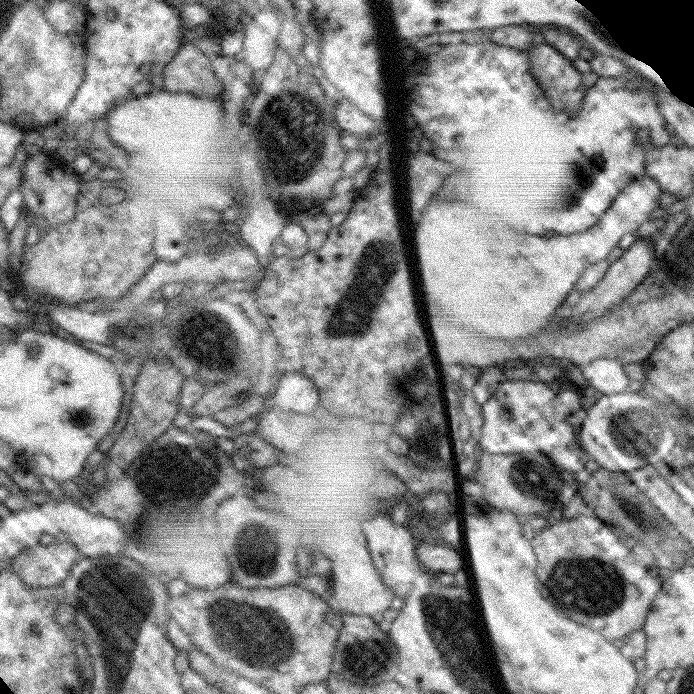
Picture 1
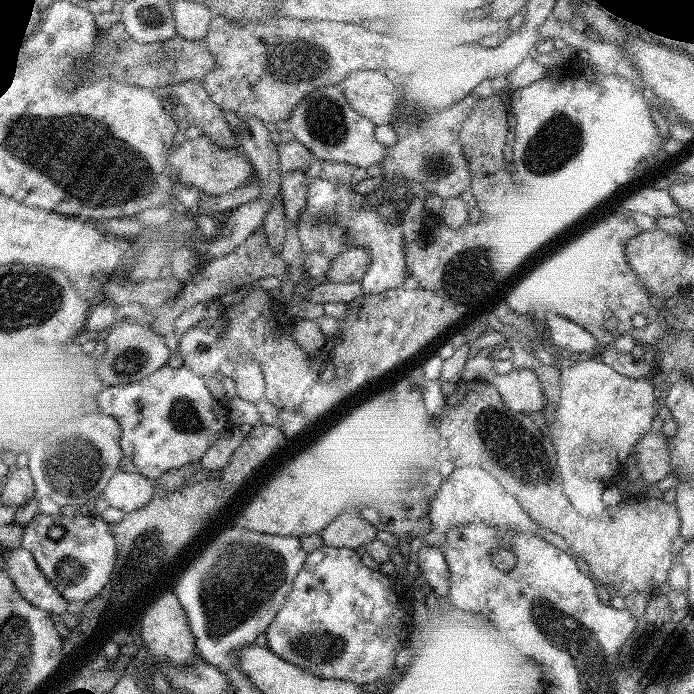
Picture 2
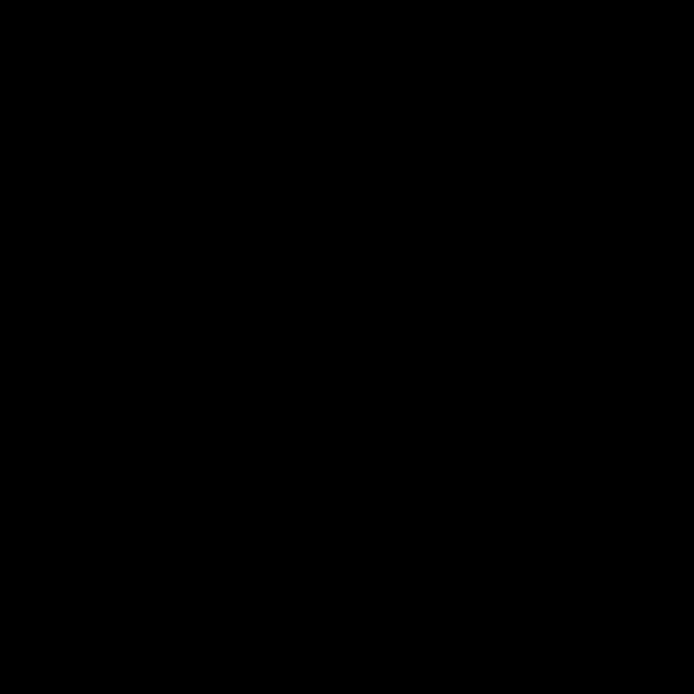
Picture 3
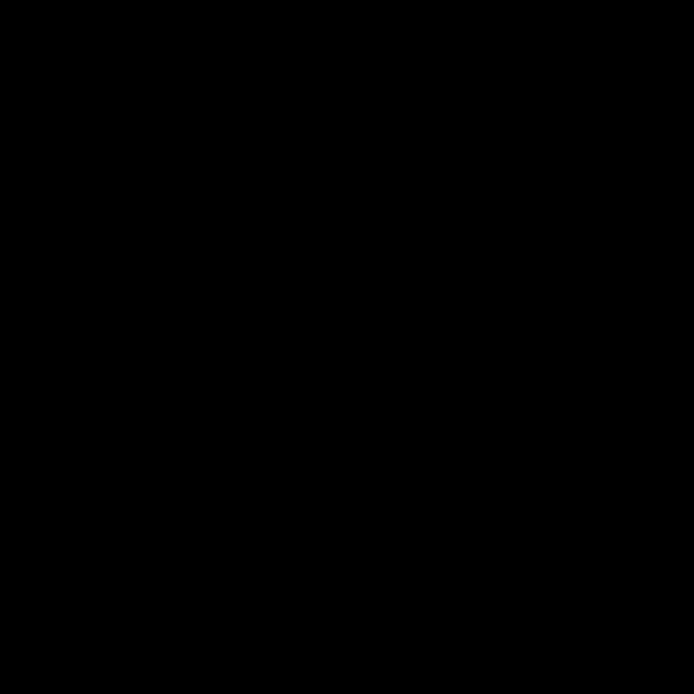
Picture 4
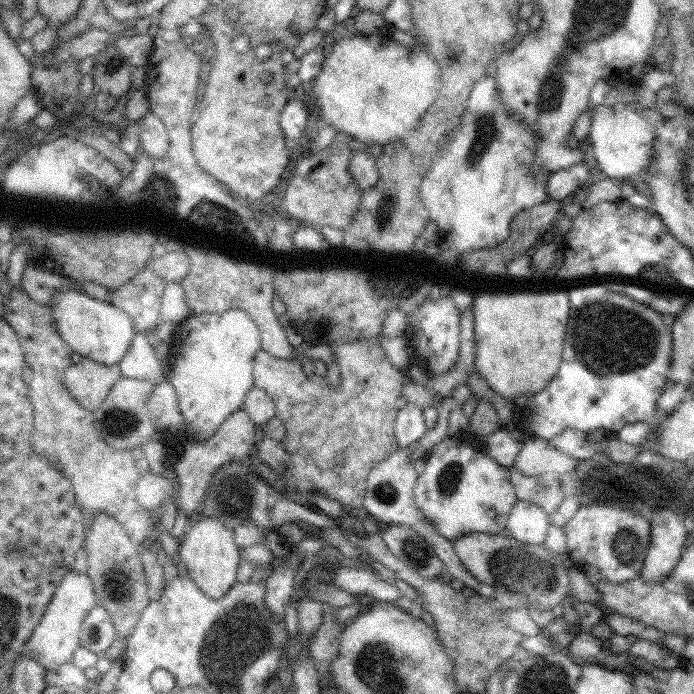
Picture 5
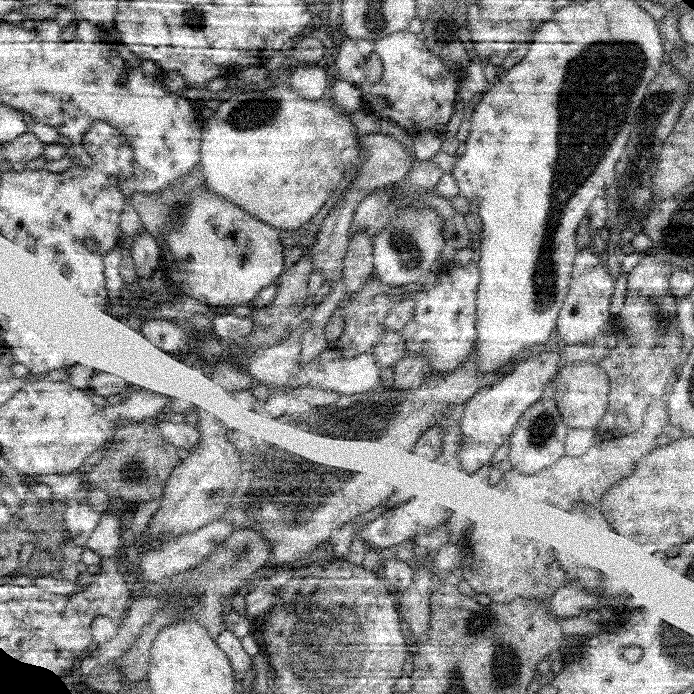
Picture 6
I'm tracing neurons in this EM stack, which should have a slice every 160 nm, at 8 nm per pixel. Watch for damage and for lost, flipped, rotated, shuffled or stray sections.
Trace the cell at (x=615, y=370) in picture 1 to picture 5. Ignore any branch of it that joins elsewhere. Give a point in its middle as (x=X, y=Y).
(x=528, y=523)

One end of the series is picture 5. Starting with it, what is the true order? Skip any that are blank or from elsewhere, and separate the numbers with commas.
5, 2, 1, 6

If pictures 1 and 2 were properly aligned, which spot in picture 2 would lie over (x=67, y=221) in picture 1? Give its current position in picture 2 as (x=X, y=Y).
(x=639, y=264)

